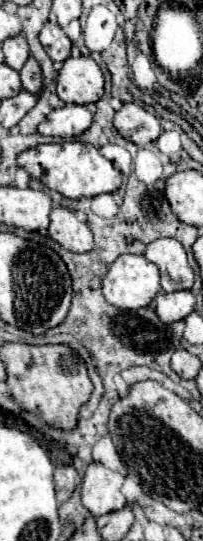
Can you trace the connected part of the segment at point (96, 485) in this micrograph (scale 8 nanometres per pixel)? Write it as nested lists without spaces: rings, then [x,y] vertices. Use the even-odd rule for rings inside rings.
[[[89,464],[83,476],[81,500],[83,506],[97,518],[127,506],[127,498],[121,492],[123,476],[105,468],[103,464]]]

